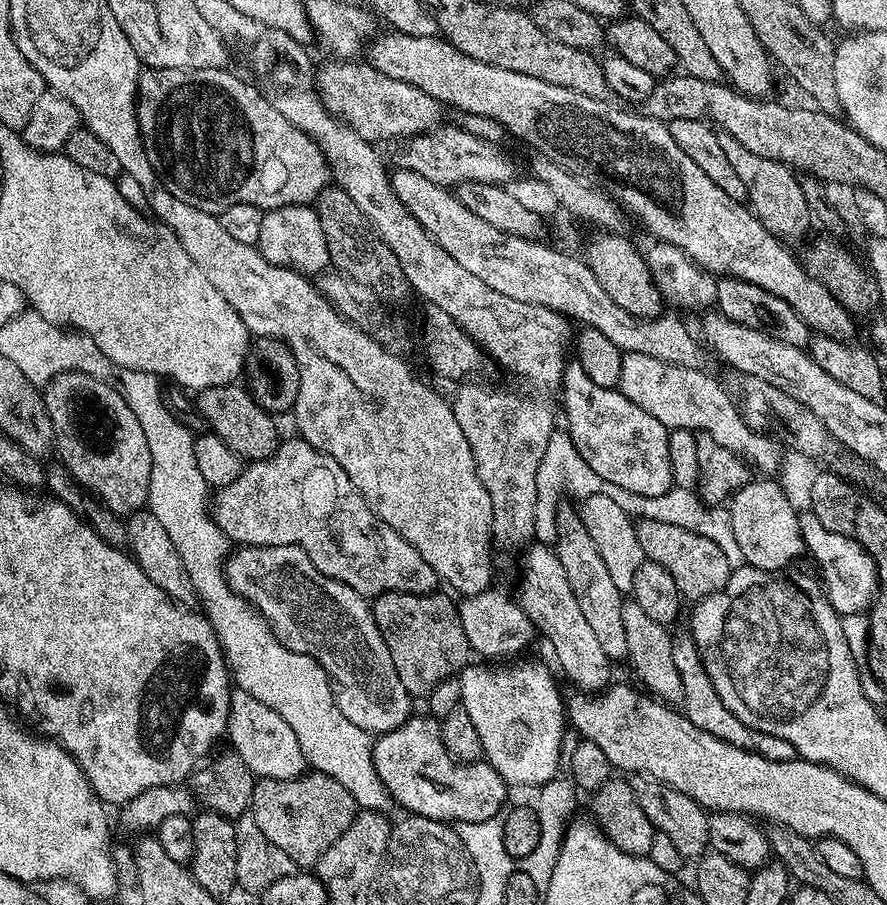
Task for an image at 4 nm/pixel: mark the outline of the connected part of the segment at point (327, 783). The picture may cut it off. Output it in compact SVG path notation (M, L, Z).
M312 770L294 780L257 779L250 814L262 829L262 834L266 834L266 838L270 838L270 842L274 842L274 846L278 846L282 854L290 857L297 869L308 870L319 862L322 854L330 850L330 846L334 846L334 842L338 842L338 838L342 838L342 834L346 834L346 826L354 822L357 811L356 799L352 797L350 790L346 790L346 786L342 786L342 782L334 782L334 778Z

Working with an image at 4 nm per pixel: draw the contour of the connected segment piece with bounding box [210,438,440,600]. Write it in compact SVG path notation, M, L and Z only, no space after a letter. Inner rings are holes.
M302 438L296 440L281 439L278 450L268 460L257 460L249 463L240 476L230 486L219 489L210 504L210 515L229 541L236 546L265 548L266 546L295 546L303 550L313 562L315 568L327 577L334 577L350 586L352 590L365 599L372 600L383 593L428 593L435 591L440 579L426 560L393 527L387 526L372 510L367 502L358 494L354 482L346 474L340 472L316 472L316 492L320 492L320 500L332 492L332 500L324 500L324 508L316 504L316 508L296 508L300 500L300 484L298 478L302 472L308 472L312 466L322 464L318 460L320 452L310 442Z

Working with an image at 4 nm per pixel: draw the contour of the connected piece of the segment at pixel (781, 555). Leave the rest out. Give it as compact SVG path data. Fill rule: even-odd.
M753 478L746 486L739 488L727 505L733 522L735 539L744 555L744 564L750 568L766 570L773 574L787 566L805 551L800 512L796 505L786 498L783 487L776 478Z

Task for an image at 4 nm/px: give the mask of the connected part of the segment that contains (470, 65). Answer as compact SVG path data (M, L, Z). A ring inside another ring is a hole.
M391 30L385 31L385 33L381 40L373 39L366 48L367 63L372 64L374 70L382 70L382 74L386 74L390 78L398 78L398 82L410 82L410 86L418 86L418 90L430 94L430 98L434 98L442 106L448 107L449 104L452 108L458 108L459 113L469 112L486 118L494 118L494 122L501 124L509 137L517 136L518 139L525 140L532 147L530 149L552 159L558 166L564 167L573 174L584 176L585 179L599 185L604 192L608 193L622 207L633 221L636 219L653 236L651 238L653 241L678 246L699 268L704 268L717 278L721 276L742 278L746 282L754 282L754 286L762 286L762 290L770 290L770 294L778 294L778 298L782 298L782 302L790 302L794 314L798 314L798 318L802 318L802 322L806 322L806 326L812 329L813 333L847 341L851 341L855 337L852 335L856 332L857 321L852 313L845 310L842 302L838 302L838 298L834 298L830 294L830 290L826 290L826 286L822 286L822 282L818 282L808 273L797 257L796 260L792 257L792 252L788 249L791 247L785 241L778 239L774 234L770 234L770 230L766 230L766 226L762 226L759 218L745 207L741 201L731 200L717 184L710 182L710 178L706 178L706 174L702 174L702 170L698 170L698 165L683 152L682 146L678 146L678 142L674 142L665 121L655 120L641 114L639 111L636 111L637 113L623 112L620 108L611 108L611 103L595 100L586 94L578 94L574 90L566 90L562 86L550 86L550 82L542 82L542 78L530 78L530 74L518 74L518 70L502 70L502 66L490 66L486 62L478 62L478 58L470 58L466 54L462 54L462 50L458 50L449 40L443 39L439 35L411 36L410 34L402 34Z

